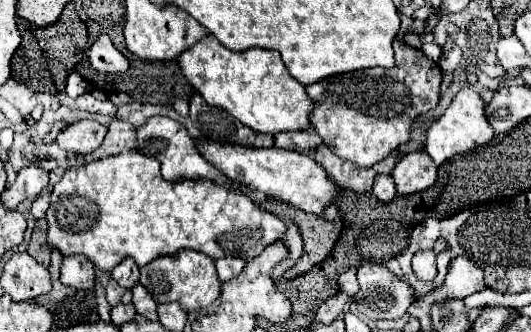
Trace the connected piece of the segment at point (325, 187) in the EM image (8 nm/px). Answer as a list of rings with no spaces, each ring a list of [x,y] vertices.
[[[202,143],[200,153],[206,161],[210,161],[216,169],[220,169],[226,177],[236,179],[240,183],[252,185],[254,189],[272,195],[280,201],[286,201],[306,213],[322,215],[324,209],[334,201],[340,193],[340,187],[326,175],[322,165],[318,165],[310,155],[288,151],[288,149],[252,149],[252,147],[238,147],[238,145],[222,145],[222,143]]]

